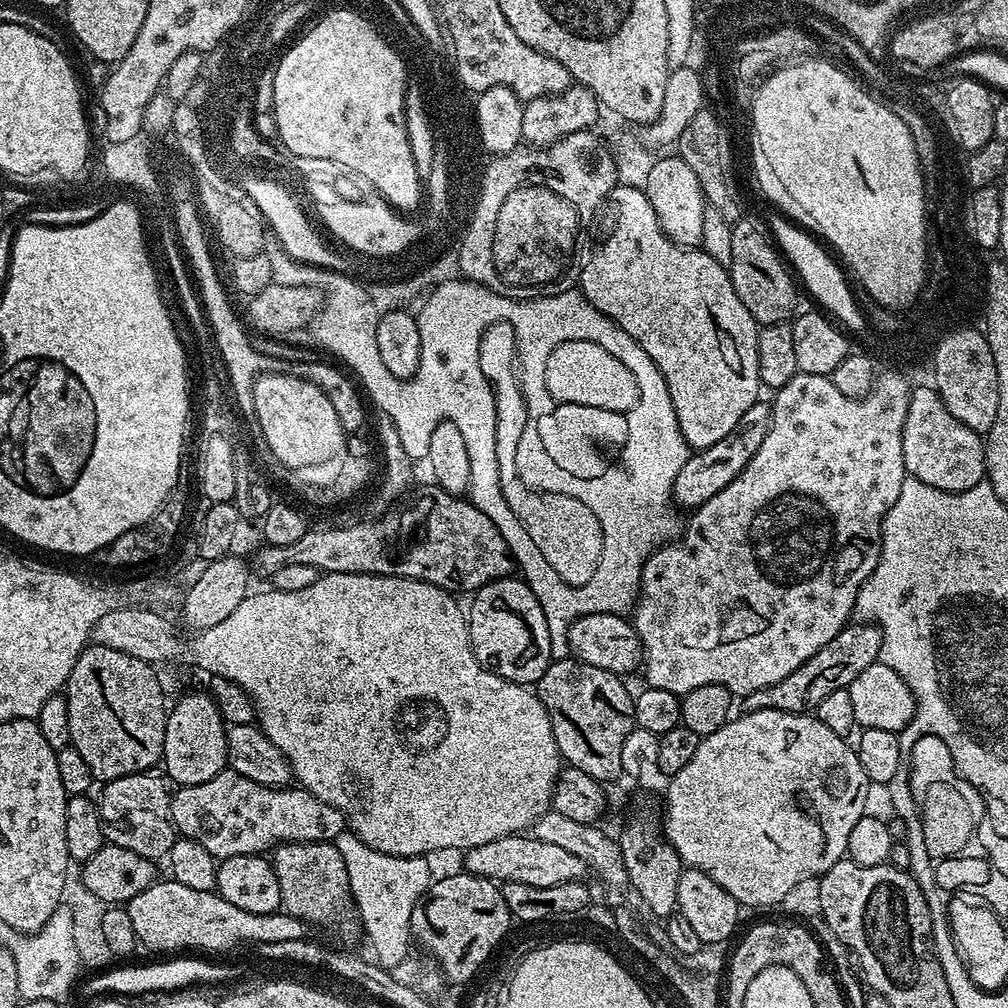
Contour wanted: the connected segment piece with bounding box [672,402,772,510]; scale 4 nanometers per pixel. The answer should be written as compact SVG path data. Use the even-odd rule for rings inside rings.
M758 402L750 406L750 410L742 414L742 418L738 418L738 426L734 426L734 430L730 430L730 434L726 434L722 442L714 442L714 446L693 451L682 470L678 470L678 478L674 478L673 501L681 509L684 507L688 508L687 510L695 510L710 498L714 498L718 490L726 490L726 486L730 486L730 482L734 482L734 478L742 474L750 458L758 454L758 446L762 446L762 438L766 438L771 421L771 407L767 403Z

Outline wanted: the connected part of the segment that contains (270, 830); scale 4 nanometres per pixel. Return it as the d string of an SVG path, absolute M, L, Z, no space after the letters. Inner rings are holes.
M229 768L208 782L179 787L169 799L168 816L181 837L197 840L217 860L248 853L259 855L283 843L329 843L347 827L347 820L340 810L314 798L304 789L296 786L267 787Z

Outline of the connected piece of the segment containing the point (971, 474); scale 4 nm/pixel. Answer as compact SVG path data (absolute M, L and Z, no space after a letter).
M932 386L913 387L906 422L902 426L902 458L904 471L911 479L947 492L970 490L986 476L981 433L970 430L970 426L962 426L962 422L946 410L946 402L942 402Z

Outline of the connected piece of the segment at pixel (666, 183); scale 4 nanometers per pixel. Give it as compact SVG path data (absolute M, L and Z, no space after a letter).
M677 154L654 161L648 173L645 176L643 173L642 187L646 198L650 198L650 206L654 206L662 231L681 248L696 248L702 238L702 216L706 203L698 178L686 162Z

